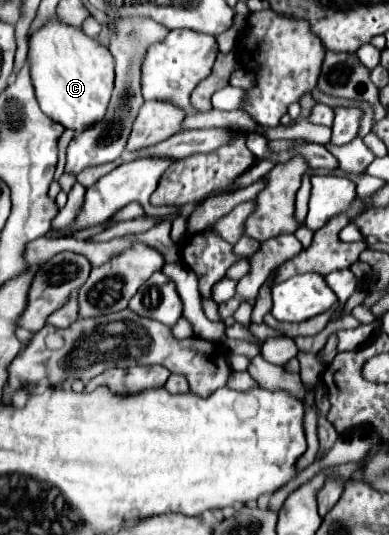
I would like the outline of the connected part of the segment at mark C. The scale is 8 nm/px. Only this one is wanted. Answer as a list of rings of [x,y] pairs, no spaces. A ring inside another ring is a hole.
[[[48,19],[28,39],[30,77],[40,109],[66,129],[82,131],[102,121],[114,87],[114,59],[108,47],[82,33],[80,27]]]

